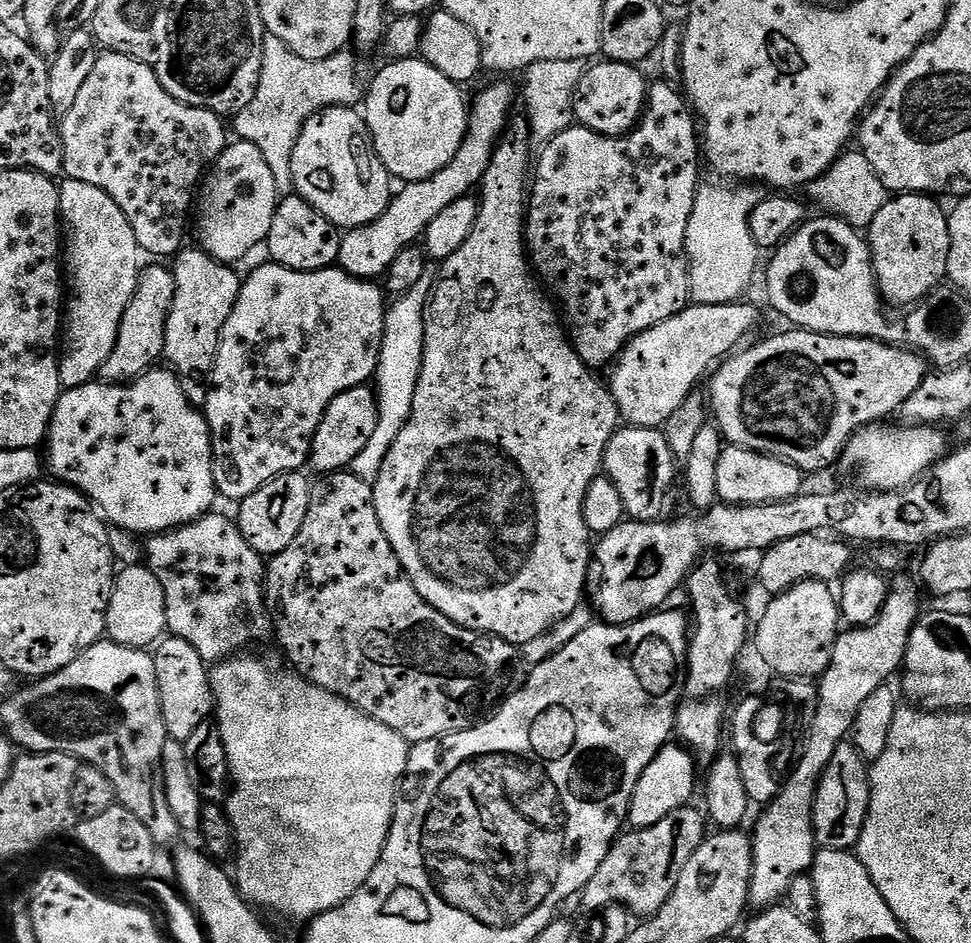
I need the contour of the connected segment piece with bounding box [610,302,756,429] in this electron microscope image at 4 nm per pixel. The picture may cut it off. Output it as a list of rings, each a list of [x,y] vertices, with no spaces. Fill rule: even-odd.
[[[693,303],[674,314],[674,318],[666,318],[666,322],[658,322],[658,326],[650,326],[650,330],[635,336],[611,369],[610,391],[620,411],[621,421],[633,428],[663,429],[666,418],[670,418],[670,414],[674,414],[674,410],[686,402],[688,395],[699,385],[696,383],[704,375],[705,379],[725,357],[735,353],[745,343],[744,335],[756,324],[756,308],[744,303]]]

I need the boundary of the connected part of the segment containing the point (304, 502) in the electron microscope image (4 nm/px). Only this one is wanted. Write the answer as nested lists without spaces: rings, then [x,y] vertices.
[[[303,471],[287,472],[262,486],[250,498],[239,501],[240,516],[238,527],[240,533],[250,542],[252,550],[262,558],[277,556],[294,538],[298,538],[298,530],[302,530],[302,522],[306,522],[306,510],[312,501],[313,485],[308,484]]]

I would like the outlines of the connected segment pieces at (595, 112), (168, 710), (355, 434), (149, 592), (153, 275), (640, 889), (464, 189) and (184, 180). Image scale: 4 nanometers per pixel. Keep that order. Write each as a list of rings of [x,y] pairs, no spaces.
[[[599,61],[587,69],[581,81],[578,82],[576,93],[573,94],[573,114],[581,125],[594,130],[603,136],[624,136],[640,123],[648,102],[649,81],[644,81],[641,69],[635,64],[614,63],[612,61]]]
[[[178,634],[169,635],[155,645],[152,661],[168,739],[181,742],[188,740],[190,734],[198,730],[198,726],[209,723],[214,712],[209,665],[204,665],[207,664],[205,657],[200,656],[198,650]]]
[[[371,387],[351,388],[338,394],[338,398],[330,402],[326,414],[322,414],[322,422],[314,434],[311,467],[316,467],[320,474],[331,474],[347,469],[354,462],[354,458],[362,454],[362,449],[366,447],[366,442],[370,442],[370,437],[374,435],[377,426],[378,402],[376,393]]]
[[[147,566],[121,567],[108,603],[107,639],[127,648],[148,650],[165,635],[168,627],[164,584],[158,582],[155,571]]]
[[[156,262],[153,268],[145,267],[141,271],[138,282],[136,283],[136,289],[134,290],[134,298],[130,298],[130,306],[126,306],[126,314],[122,314],[122,322],[118,326],[118,338],[116,339],[116,345],[114,350],[110,350],[110,358],[106,358],[106,362],[100,368],[99,379],[101,381],[110,383],[110,384],[122,384],[129,380],[137,380],[143,372],[148,371],[149,368],[155,368],[161,363],[162,357],[164,355],[164,339],[166,338],[166,322],[168,321],[168,315],[170,314],[170,306],[174,302],[174,294],[176,293],[176,279],[172,276],[172,268],[166,266],[163,268],[163,263]]]
[[[692,807],[674,810],[674,814],[666,814],[662,822],[649,828],[628,830],[617,836],[606,858],[602,858],[602,866],[598,866],[594,878],[586,882],[582,893],[585,910],[599,913],[606,906],[621,904],[633,917],[653,916],[666,898],[674,894],[682,866],[690,862],[690,854],[694,854],[694,850],[698,850],[700,843],[706,839],[705,813]]]
[[[496,84],[489,92],[480,92],[476,101],[471,101],[468,114],[468,133],[464,136],[458,154],[438,174],[425,180],[413,180],[405,183],[404,188],[393,195],[386,210],[374,222],[361,228],[349,228],[341,235],[338,250],[338,267],[349,272],[360,280],[375,281],[387,273],[390,262],[402,254],[402,250],[413,247],[423,237],[425,230],[446,210],[446,206],[454,206],[458,198],[469,195],[484,179],[490,166],[490,158],[494,154],[496,144],[504,135],[510,124],[512,99],[518,92],[508,84]]]
[[[104,50],[97,55],[94,62],[94,71],[86,77],[86,82],[82,85],[82,91],[79,92],[73,108],[63,116],[58,124],[60,141],[64,147],[63,175],[70,180],[90,182],[90,186],[98,186],[98,190],[110,194],[110,198],[114,198],[118,210],[122,210],[122,214],[126,214],[126,222],[130,222],[130,230],[134,230],[134,238],[138,242],[141,253],[148,255],[149,252],[150,255],[156,256],[152,258],[164,258],[160,256],[172,258],[185,247],[184,235],[188,232],[188,215],[191,212],[193,215],[194,201],[197,199],[198,189],[201,187],[206,173],[216,163],[216,159],[223,154],[224,149],[230,143],[230,137],[228,137],[227,130],[224,129],[224,124],[225,121],[218,113],[199,108],[198,106],[190,106],[186,102],[171,96],[162,86],[162,82],[158,82],[158,74],[154,74],[154,70],[150,70],[150,66],[146,66],[142,62],[138,62],[134,57],[127,56],[121,52]]]

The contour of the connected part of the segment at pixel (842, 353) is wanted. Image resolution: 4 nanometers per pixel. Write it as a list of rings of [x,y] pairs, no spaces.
[[[788,331],[792,332],[772,336],[725,359],[711,373],[712,385],[706,388],[706,396],[714,423],[729,445],[785,460],[805,474],[820,472],[835,460],[837,463],[860,429],[887,421],[887,416],[895,417],[906,398],[922,386],[930,371],[930,365],[923,356],[909,348],[885,344],[883,340]]]

